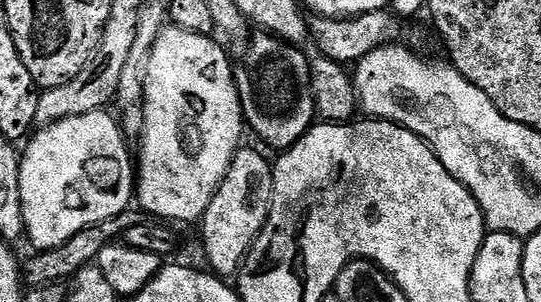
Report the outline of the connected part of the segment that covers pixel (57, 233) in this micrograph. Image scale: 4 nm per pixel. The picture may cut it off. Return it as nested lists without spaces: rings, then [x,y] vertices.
[[[101,109],[99,111],[91,111],[83,115],[75,115],[71,118],[60,120],[57,123],[44,125],[38,129],[28,141],[29,146],[22,153],[21,166],[20,166],[20,197],[23,201],[23,220],[26,230],[26,239],[34,244],[34,249],[44,250],[48,248],[57,248],[63,246],[65,242],[73,238],[75,234],[90,226],[97,225],[111,219],[124,211],[131,205],[131,198],[133,196],[133,164],[131,156],[127,148],[127,142],[114,118],[109,115],[108,111]]]

